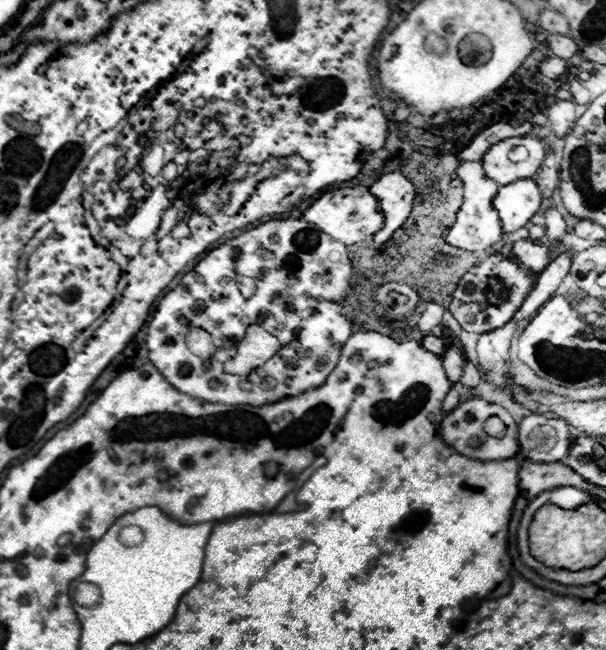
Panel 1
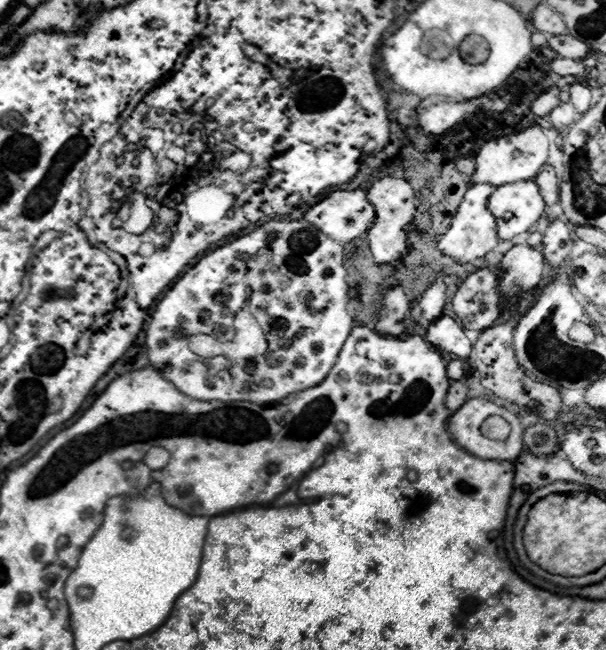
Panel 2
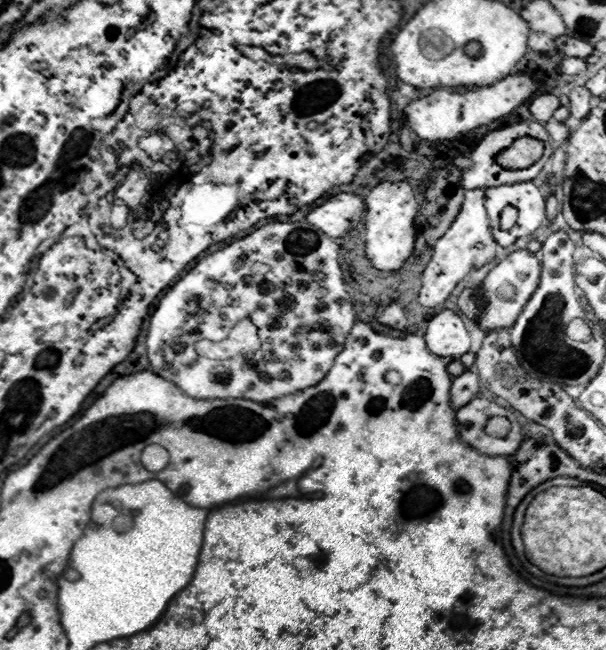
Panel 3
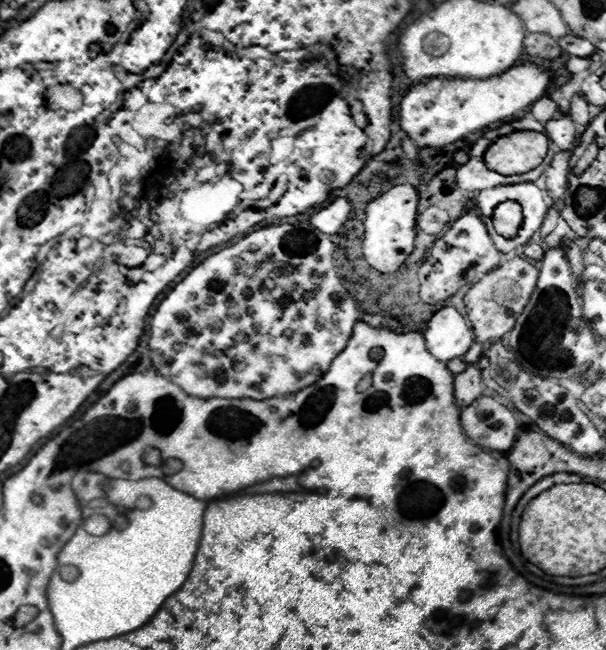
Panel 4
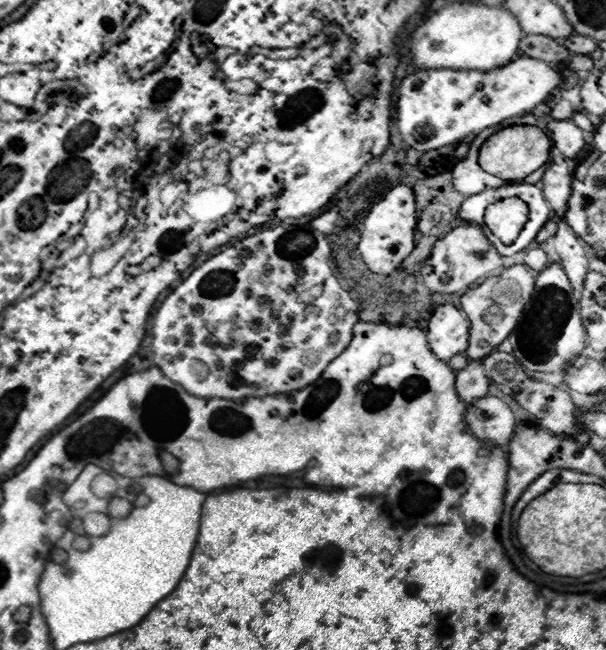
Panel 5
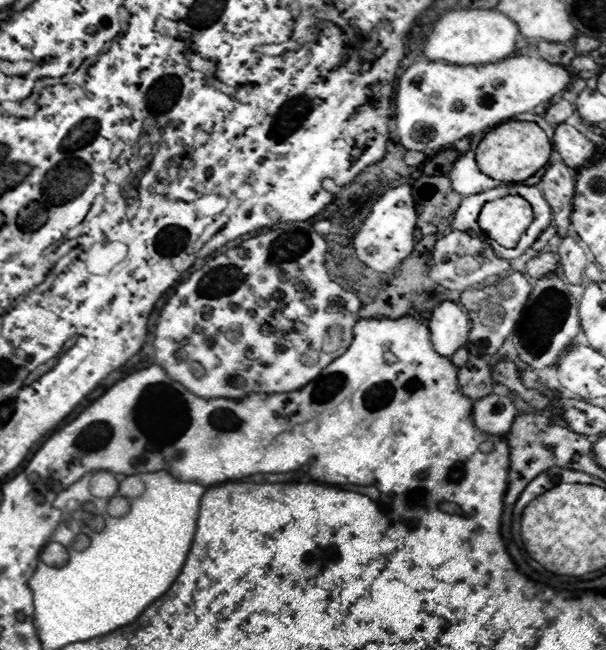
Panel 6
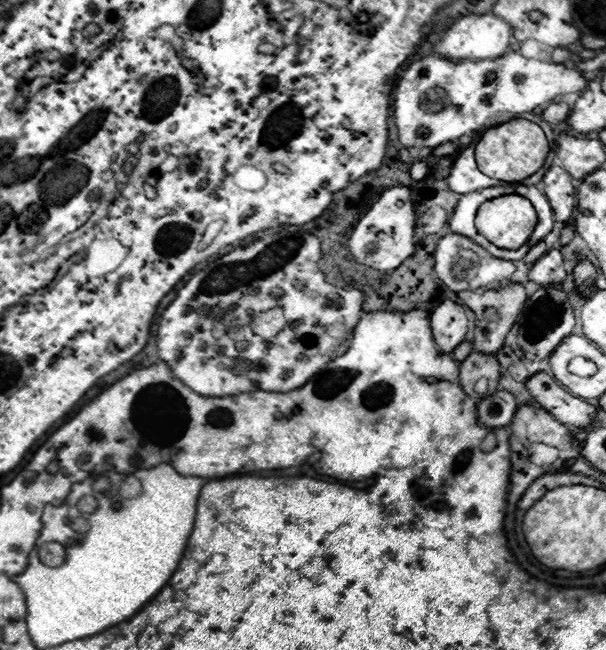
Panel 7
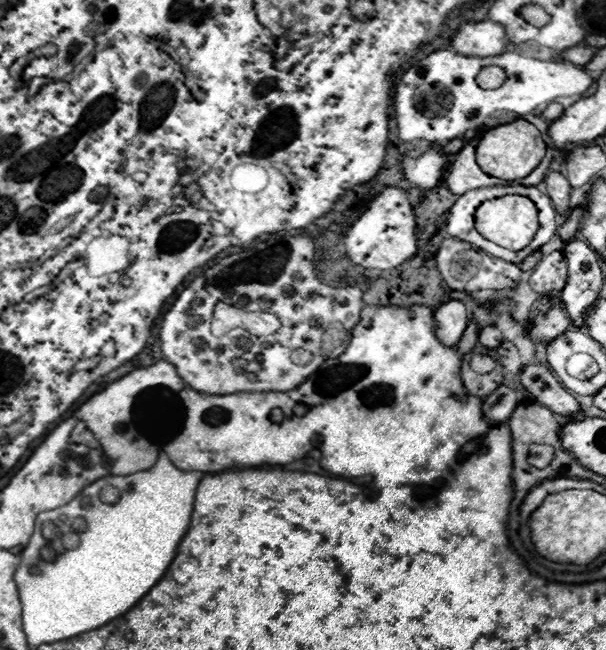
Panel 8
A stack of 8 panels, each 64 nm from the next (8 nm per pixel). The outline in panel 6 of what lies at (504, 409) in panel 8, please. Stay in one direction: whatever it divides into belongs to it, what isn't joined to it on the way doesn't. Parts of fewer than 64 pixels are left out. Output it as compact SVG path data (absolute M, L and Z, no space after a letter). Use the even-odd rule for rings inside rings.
M490 394L472 406L472 420L478 430L490 436L506 436L516 418L516 406L508 396Z

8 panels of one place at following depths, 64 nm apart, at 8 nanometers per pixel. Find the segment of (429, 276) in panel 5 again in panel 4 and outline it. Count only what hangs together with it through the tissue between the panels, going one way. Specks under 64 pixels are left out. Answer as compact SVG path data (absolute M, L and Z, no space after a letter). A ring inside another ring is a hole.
M476 212L462 214L452 228L434 242L434 246L428 252L426 262L418 270L420 278L420 298L424 302L440 302L454 292L458 292L462 286L466 286L472 278L484 276L490 270L496 270L500 266L500 252L492 244L484 222Z

